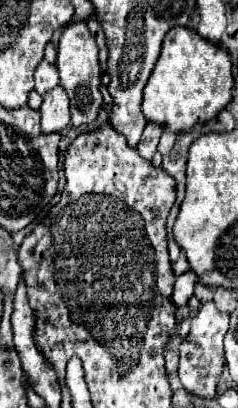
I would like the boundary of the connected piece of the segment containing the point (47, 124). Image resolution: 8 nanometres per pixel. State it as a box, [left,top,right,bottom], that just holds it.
[40,88,70,134]

